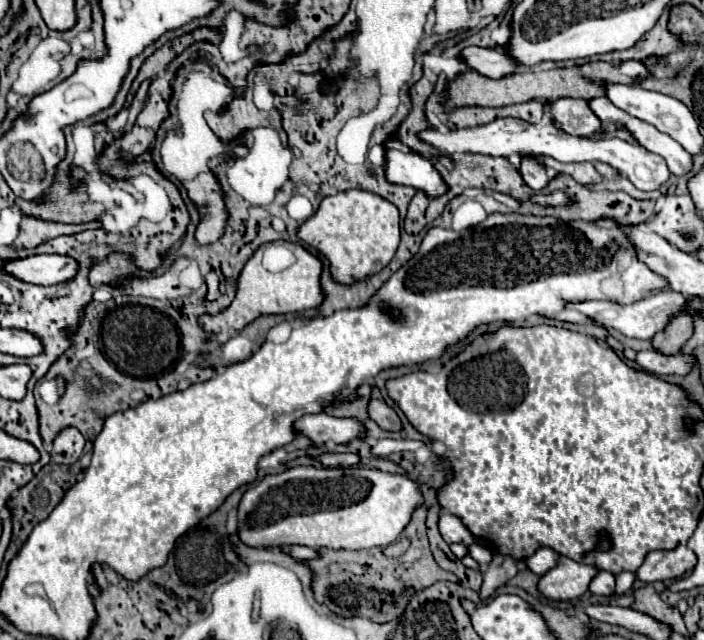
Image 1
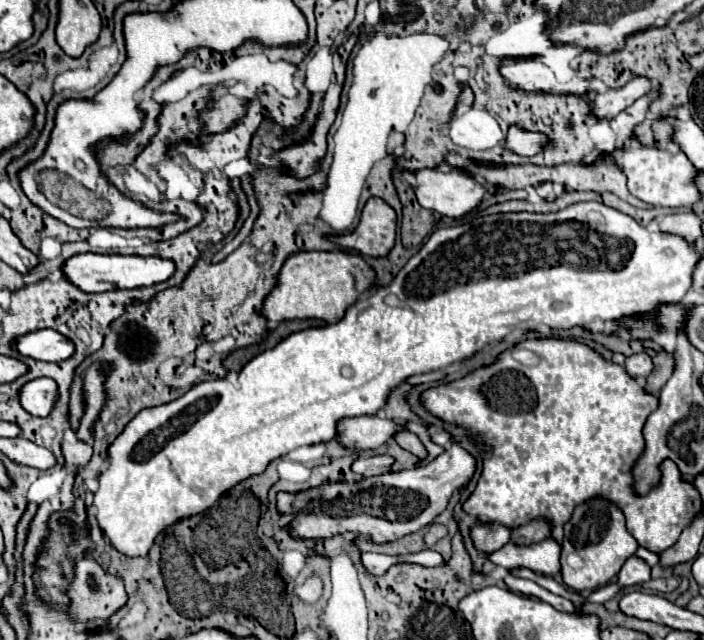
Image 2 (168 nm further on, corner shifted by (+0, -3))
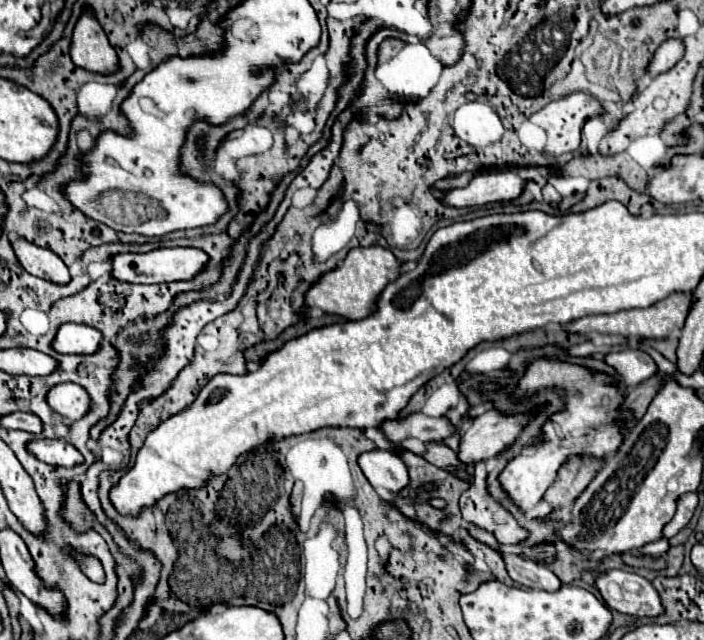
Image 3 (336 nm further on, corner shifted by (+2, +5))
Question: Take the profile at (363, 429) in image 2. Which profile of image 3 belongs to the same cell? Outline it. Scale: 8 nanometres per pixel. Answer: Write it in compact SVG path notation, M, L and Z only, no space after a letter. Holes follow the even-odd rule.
M412 412L406 418L394 418L394 422L382 422L380 432L390 442L404 442L406 438L416 438L422 442L444 440L452 434L452 426L446 418L430 418L422 412Z

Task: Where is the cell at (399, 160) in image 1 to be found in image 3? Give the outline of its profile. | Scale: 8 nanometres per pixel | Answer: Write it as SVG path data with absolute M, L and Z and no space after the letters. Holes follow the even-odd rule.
M478 172L468 186L454 186L442 192L440 202L450 208L468 208L468 206L482 206L488 202L502 202L516 198L526 180L518 178L512 172Z

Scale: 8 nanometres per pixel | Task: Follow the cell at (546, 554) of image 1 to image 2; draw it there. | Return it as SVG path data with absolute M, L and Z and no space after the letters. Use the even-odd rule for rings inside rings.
M546 538L528 546L506 544L490 554L490 558L504 570L528 568L544 576L556 576L560 572L560 544L554 538Z

